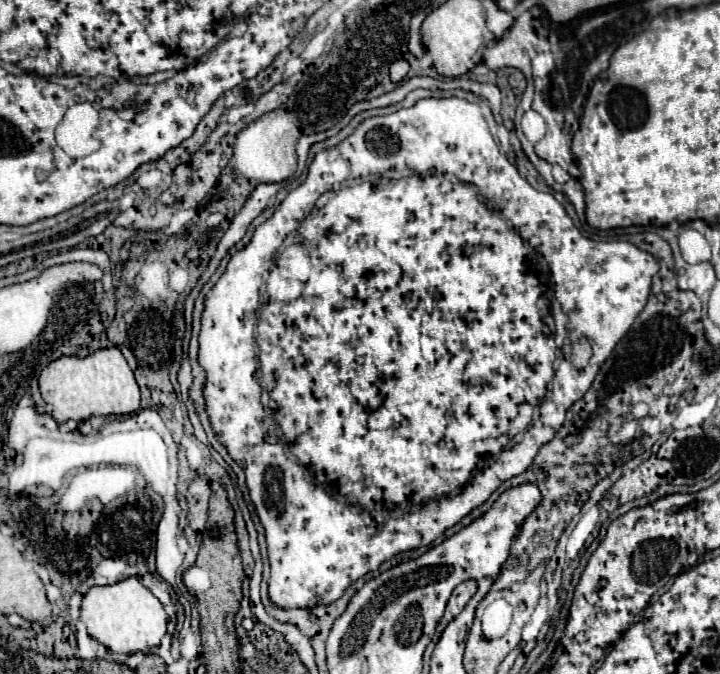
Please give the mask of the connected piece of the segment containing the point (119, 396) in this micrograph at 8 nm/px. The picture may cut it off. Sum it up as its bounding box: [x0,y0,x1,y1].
[40,348,140,424]

